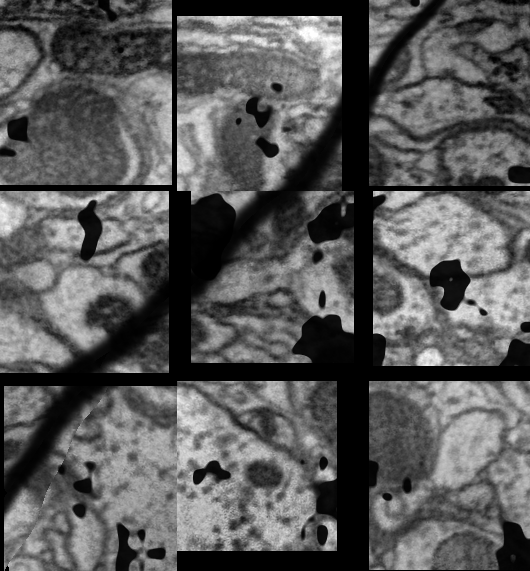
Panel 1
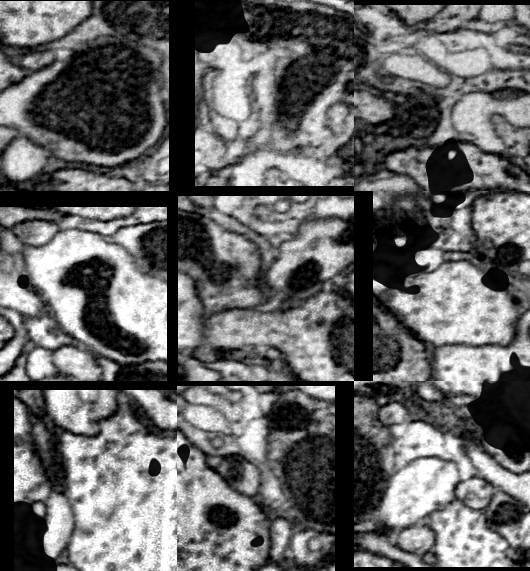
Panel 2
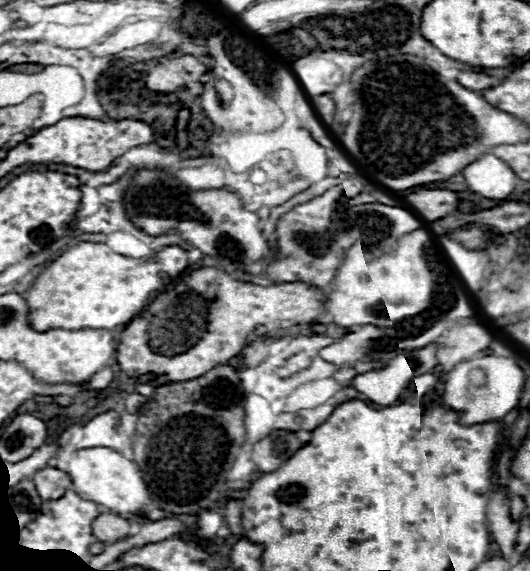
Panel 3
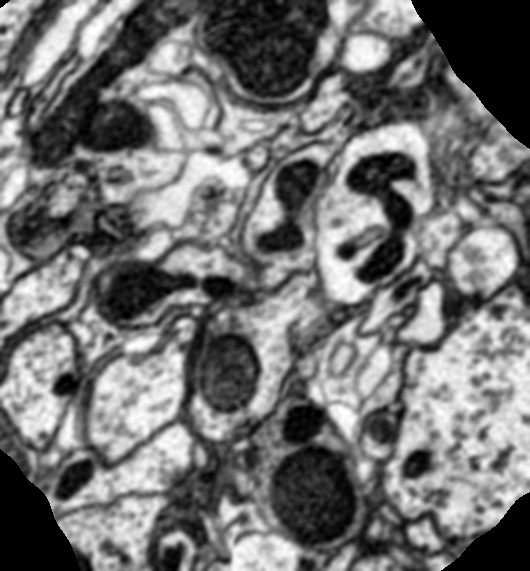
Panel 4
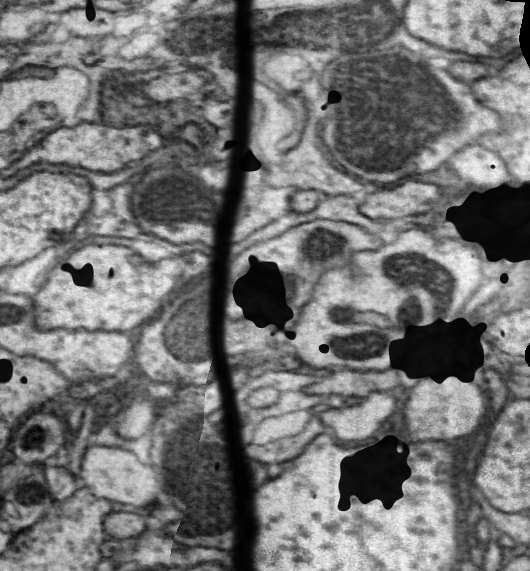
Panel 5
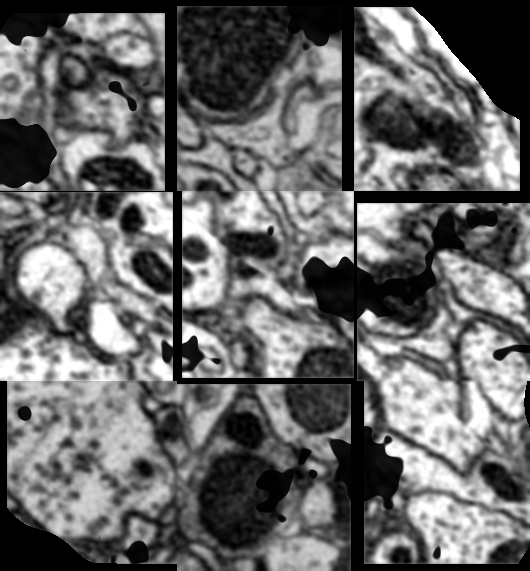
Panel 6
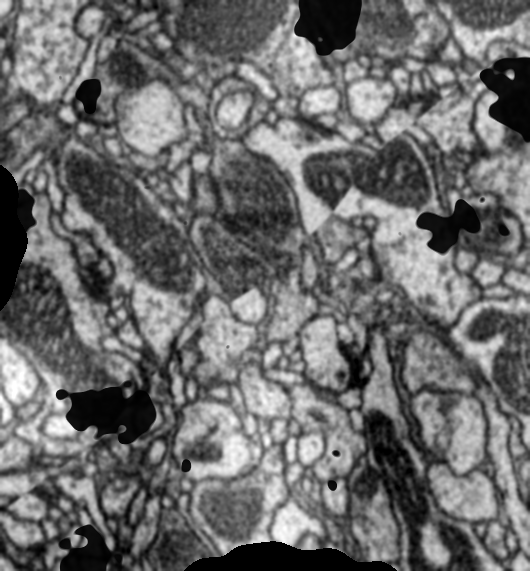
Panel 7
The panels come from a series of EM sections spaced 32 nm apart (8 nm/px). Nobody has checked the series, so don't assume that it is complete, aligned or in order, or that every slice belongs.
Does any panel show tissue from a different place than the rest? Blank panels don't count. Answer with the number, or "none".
7

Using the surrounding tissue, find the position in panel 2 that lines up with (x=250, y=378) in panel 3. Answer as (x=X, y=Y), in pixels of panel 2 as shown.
(x=263, y=400)

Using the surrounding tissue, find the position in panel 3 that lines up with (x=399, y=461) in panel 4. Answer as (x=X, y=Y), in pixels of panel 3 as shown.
(x=276, y=481)

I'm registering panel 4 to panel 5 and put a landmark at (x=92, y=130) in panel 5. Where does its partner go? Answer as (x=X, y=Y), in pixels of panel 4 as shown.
(x=28, y=280)

